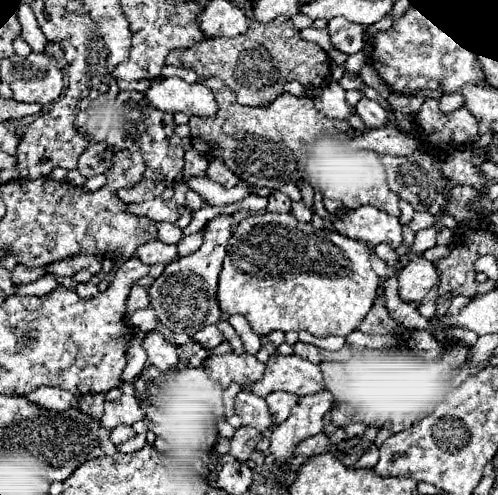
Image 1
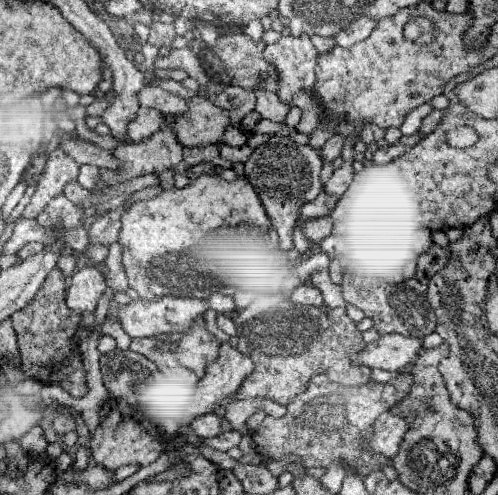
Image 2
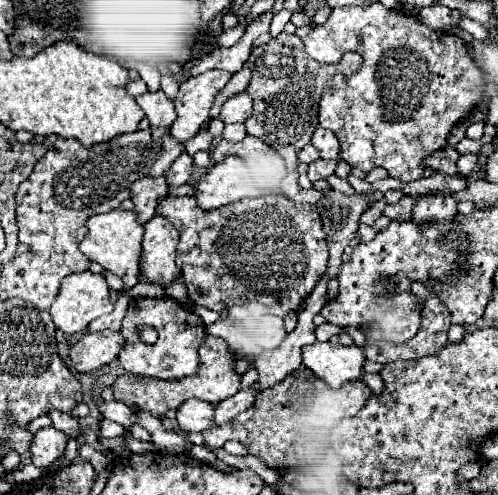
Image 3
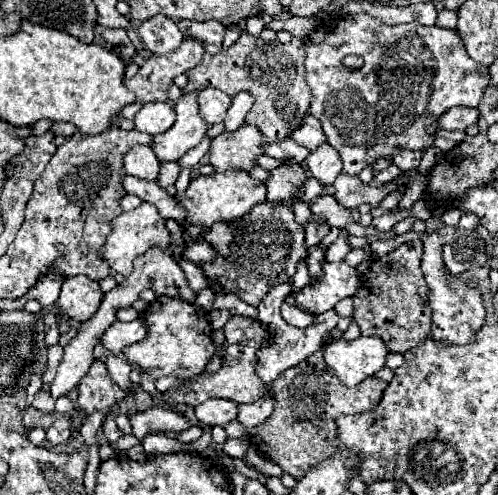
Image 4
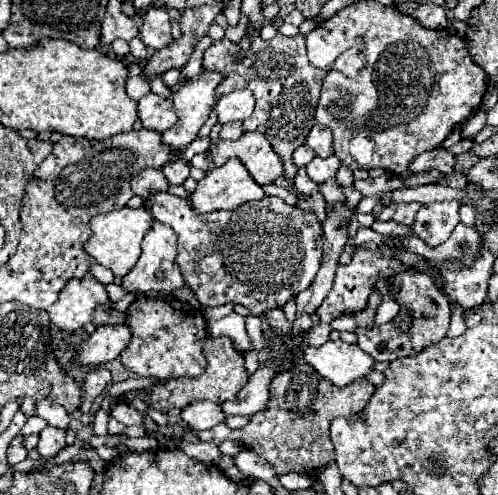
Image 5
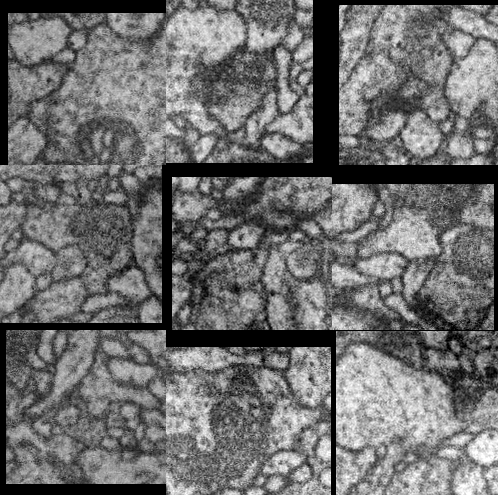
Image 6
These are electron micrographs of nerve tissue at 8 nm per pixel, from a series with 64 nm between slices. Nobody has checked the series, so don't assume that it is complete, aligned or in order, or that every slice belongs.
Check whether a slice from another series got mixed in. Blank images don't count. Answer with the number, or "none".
none

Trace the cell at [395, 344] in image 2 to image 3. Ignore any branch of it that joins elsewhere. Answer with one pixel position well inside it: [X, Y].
[334, 364]

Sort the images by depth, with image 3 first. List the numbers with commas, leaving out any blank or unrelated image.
3, 5, 4, 6, 1, 2

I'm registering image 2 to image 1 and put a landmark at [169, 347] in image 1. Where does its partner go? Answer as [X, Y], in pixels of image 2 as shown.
[278, 123]

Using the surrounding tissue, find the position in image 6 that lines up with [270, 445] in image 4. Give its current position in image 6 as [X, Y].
[432, 299]

